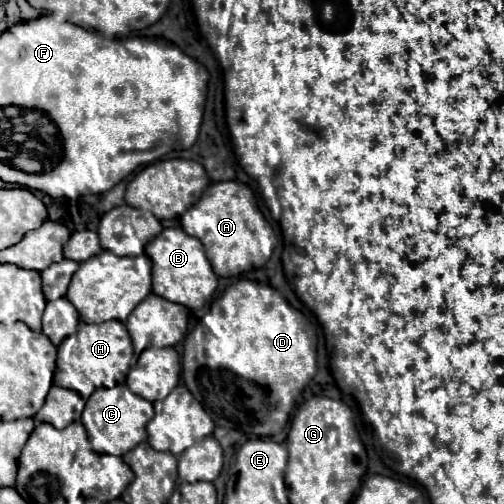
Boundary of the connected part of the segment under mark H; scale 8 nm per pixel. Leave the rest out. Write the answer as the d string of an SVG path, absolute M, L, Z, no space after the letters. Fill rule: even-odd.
M105 321L105 323L79 323L77 333L67 337L57 347L57 369L53 375L53 385L73 389L83 399L99 387L115 387L125 383L125 377L131 369L133 361L133 345L131 337L121 321Z

